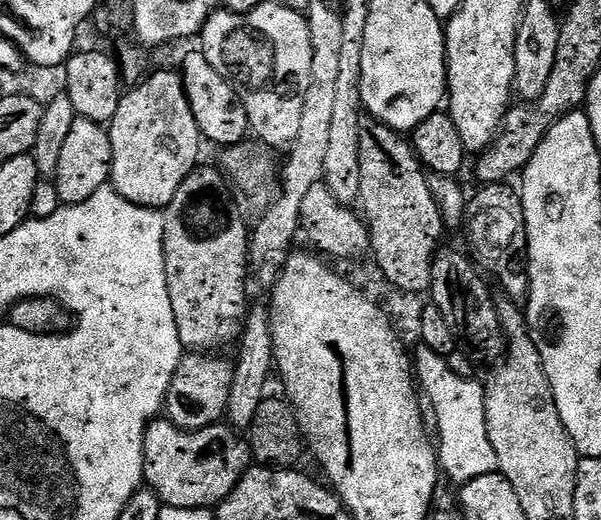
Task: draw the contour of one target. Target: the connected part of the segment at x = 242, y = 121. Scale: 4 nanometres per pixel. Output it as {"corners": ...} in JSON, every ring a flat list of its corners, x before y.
{"corners":[[193,49,182,61,179,74,185,86,187,101,191,105,191,113,195,113,195,125,199,125,201,130,202,140,209,142,210,139,218,143,221,149,246,142,251,131,247,109,243,109,243,101,239,101,235,89,226,79,219,77,219,73,215,73,211,61,207,61,200,49]]}

